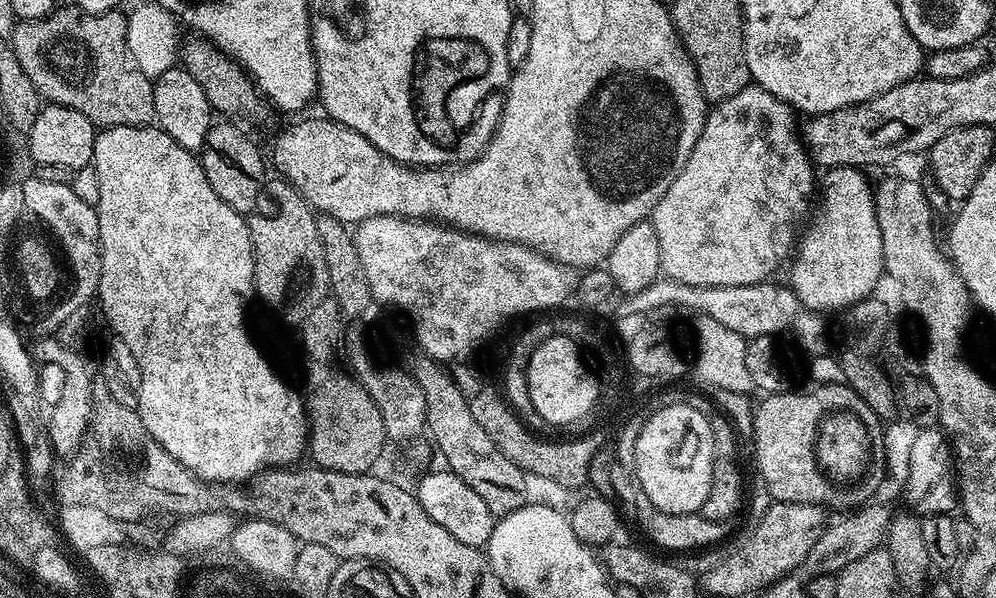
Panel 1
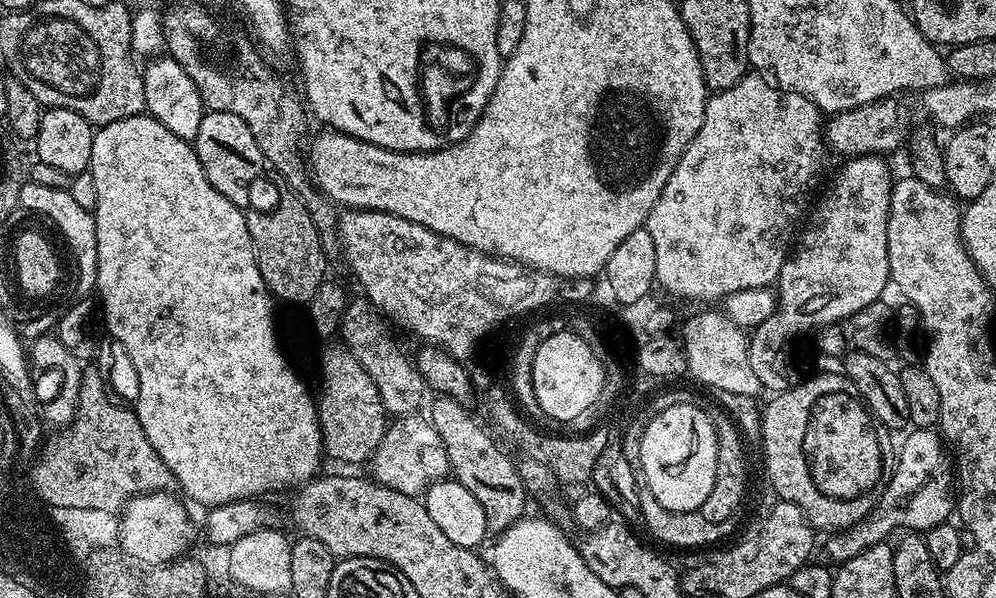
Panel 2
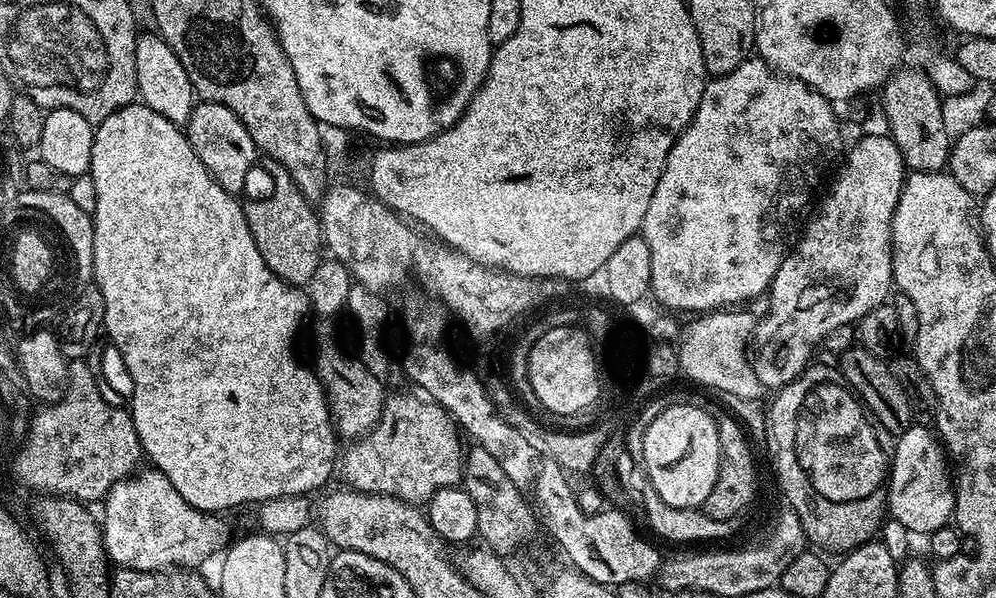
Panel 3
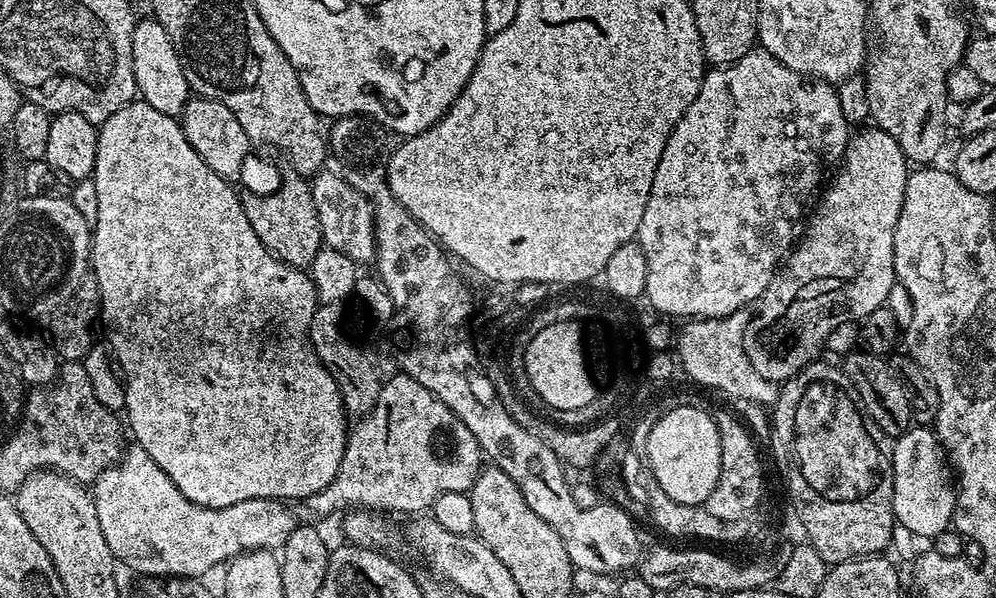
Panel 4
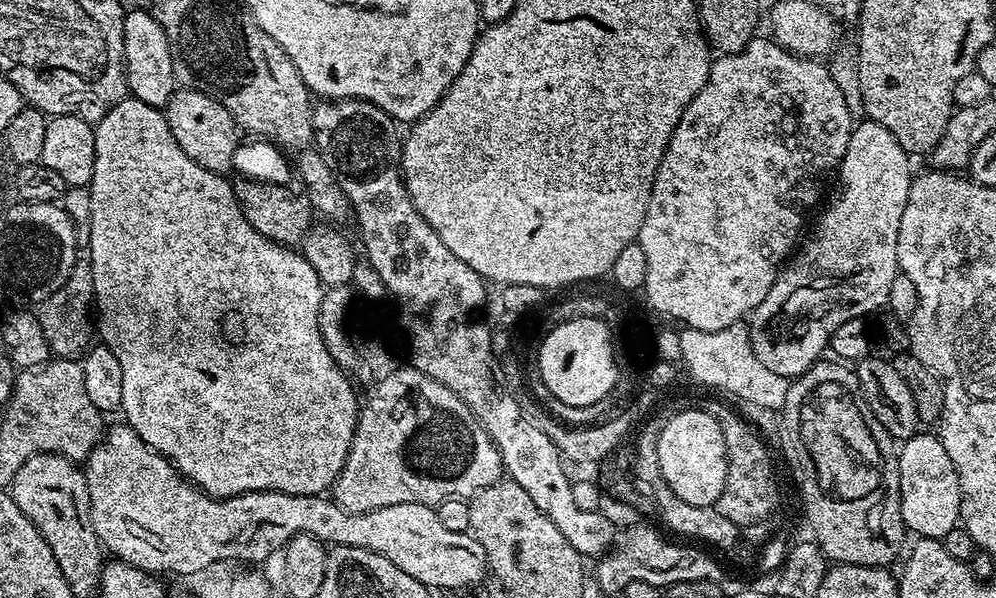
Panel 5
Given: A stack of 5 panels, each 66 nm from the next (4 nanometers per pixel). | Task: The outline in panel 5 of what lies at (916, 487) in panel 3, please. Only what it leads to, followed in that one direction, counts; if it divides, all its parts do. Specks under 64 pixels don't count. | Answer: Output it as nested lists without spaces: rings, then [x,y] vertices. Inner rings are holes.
[[[917,432],[905,439],[897,453],[899,490],[905,527],[917,537],[942,540],[960,519],[961,486],[957,470],[935,434]]]

